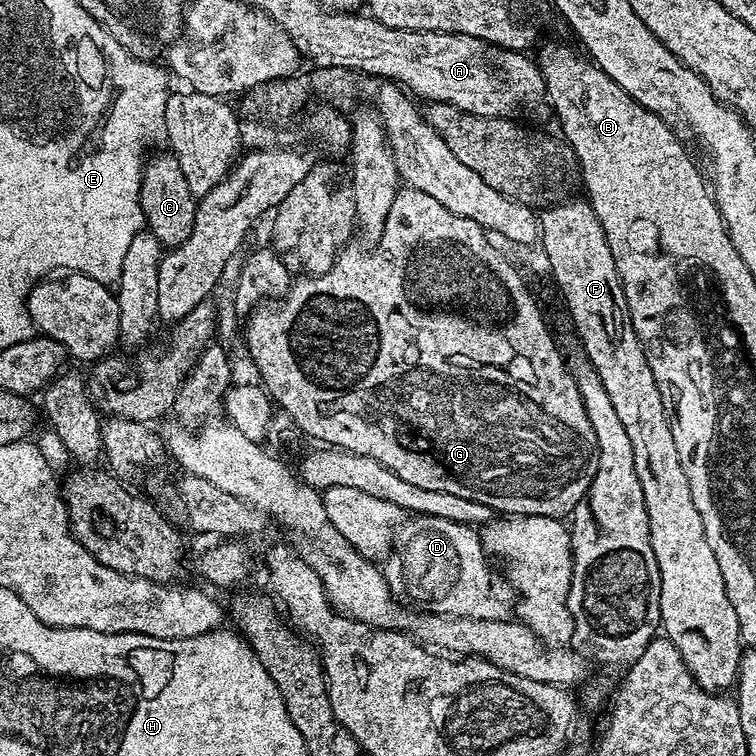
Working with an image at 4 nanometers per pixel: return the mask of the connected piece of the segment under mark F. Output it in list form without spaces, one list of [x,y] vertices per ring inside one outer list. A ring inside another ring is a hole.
[[[572,199],[553,204],[539,213],[539,239],[542,242],[544,240],[544,256],[560,287],[560,296],[568,307],[568,316],[576,327],[576,336],[584,347],[583,355],[592,363],[594,370],[598,370],[598,378],[602,378],[602,386],[606,386],[606,395],[610,397],[614,411],[618,413],[618,419],[622,426],[626,426],[626,435],[630,437],[630,450],[634,450],[634,470],[638,470],[638,482],[642,482],[642,498],[646,502],[650,546],[658,562],[660,628],[666,639],[676,647],[678,654],[682,654],[682,662],[686,662],[694,682],[698,682],[702,690],[724,694],[735,685],[740,665],[742,641],[738,614],[734,614],[734,606],[730,606],[718,558],[714,558],[714,550],[710,550],[710,542],[706,542],[702,514],[698,514],[698,506],[694,506],[690,482],[686,482],[682,458],[678,458],[678,446],[668,425],[662,394],[658,394],[658,382],[654,382],[654,374],[650,374],[646,354],[638,342],[636,331],[632,329],[632,321],[628,319],[626,298],[618,270],[614,266],[614,256],[610,254],[610,246],[606,242],[606,234],[587,199]]]

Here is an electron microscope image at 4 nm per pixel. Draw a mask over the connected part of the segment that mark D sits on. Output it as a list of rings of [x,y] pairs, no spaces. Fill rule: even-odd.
[[[416,516],[399,529],[394,547],[383,561],[382,573],[393,597],[420,612],[507,620],[518,600],[516,589],[492,569],[491,562],[475,527],[437,516]]]

